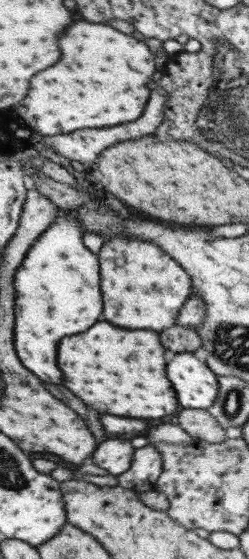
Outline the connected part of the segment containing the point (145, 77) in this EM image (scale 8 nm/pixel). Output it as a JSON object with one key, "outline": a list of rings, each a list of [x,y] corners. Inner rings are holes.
{"outline":[[[85,20],[75,22],[61,34],[61,60],[49,70],[39,72],[31,80],[31,92],[25,96],[23,106],[29,108],[25,112],[25,120],[29,126],[33,126],[37,132],[45,136],[55,136],[55,134],[67,134],[73,130],[81,128],[107,128],[107,126],[117,126],[123,122],[137,120],[149,102],[149,88],[147,84],[151,82],[151,76],[155,72],[155,54],[151,50],[135,40],[133,36],[127,36],[123,32],[117,32],[115,28],[107,24],[91,24]]]}

